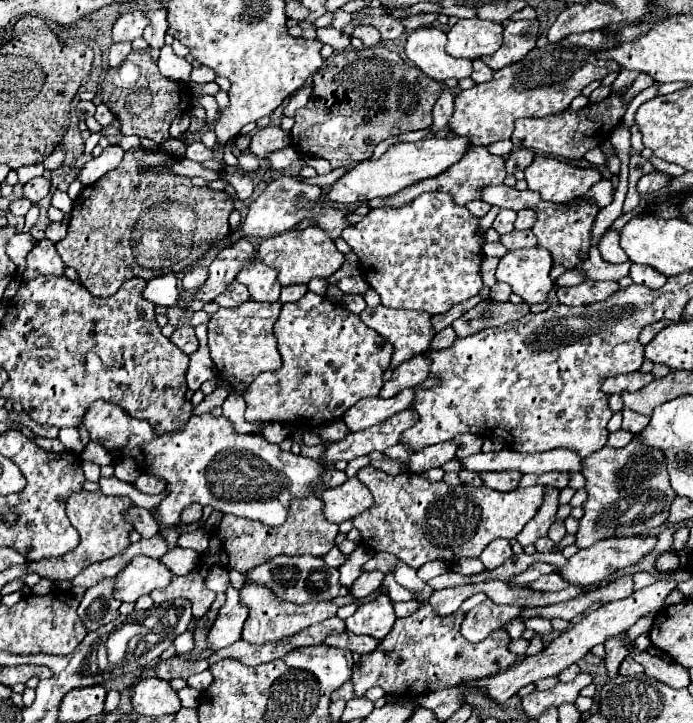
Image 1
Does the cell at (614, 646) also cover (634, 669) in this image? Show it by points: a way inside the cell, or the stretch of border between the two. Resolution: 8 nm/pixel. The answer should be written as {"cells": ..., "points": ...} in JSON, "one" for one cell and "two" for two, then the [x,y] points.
{"cells":"two","points":[[619,674],[618,671],[620,668],[620,663],[622,663],[622,661],[627,656],[629,656]]}

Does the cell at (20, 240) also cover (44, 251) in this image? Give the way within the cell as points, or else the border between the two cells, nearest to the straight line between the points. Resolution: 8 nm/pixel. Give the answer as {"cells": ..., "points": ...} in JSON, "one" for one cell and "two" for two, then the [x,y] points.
{"cells":"two","points":[[20,279],[21,276],[25,273],[25,270],[27,268],[27,258],[28,255],[32,252],[34,245]]}

